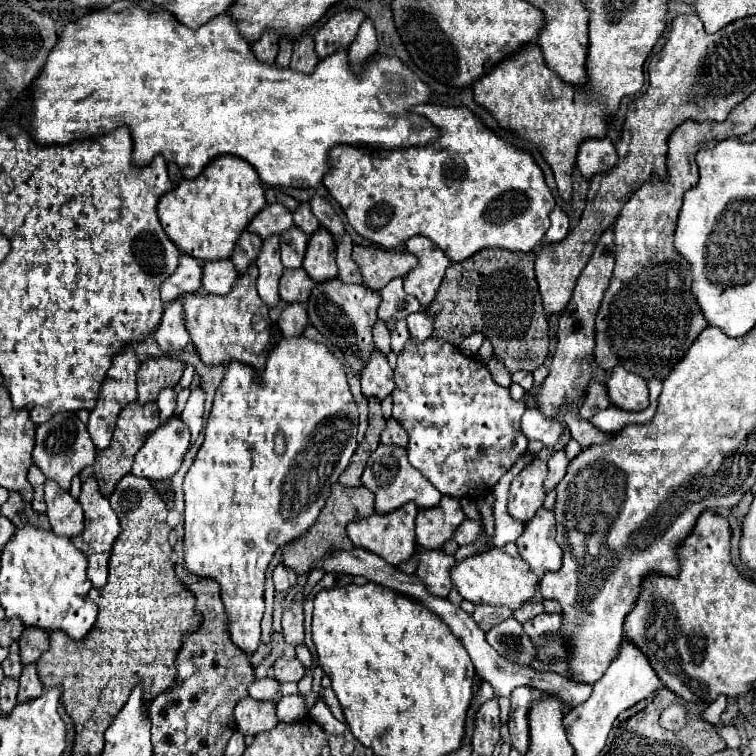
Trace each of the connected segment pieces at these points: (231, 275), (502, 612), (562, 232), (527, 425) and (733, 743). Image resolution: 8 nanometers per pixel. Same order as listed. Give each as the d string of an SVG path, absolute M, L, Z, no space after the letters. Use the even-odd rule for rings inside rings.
M217 259L215 263L203 263L203 291L213 295L225 295L231 291L239 273L229 259Z
M481 603L481 605L475 607L475 613L471 617L487 633L497 623L505 621L507 617L513 617L513 611L511 611L511 607L491 607L491 605L483 605Z
M555 207L549 217L551 217L551 227L549 227L543 243L557 243L557 241L565 239L565 235L569 233L569 217L561 207Z
M531 407L521 417L521 429L527 439L539 439L545 447L555 445L567 429L557 419L547 419L537 407Z
M717 725L717 733L719 737L727 743L727 747L739 747L741 745L741 739L739 739L739 733L733 725L727 725L727 727L721 727Z

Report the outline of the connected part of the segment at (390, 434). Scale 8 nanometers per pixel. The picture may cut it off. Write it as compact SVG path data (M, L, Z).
M389 419L383 433L381 433L381 443L385 445L407 445L407 433L403 431L403 427L399 427L399 423L395 423L395 419Z

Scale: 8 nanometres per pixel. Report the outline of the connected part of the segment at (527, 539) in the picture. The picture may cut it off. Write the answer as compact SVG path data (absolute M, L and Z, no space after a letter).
M539 509L533 519L525 525L523 535L517 539L521 557L529 563L531 571L541 579L547 571L557 571L561 567L561 549L553 539L555 517L553 511Z

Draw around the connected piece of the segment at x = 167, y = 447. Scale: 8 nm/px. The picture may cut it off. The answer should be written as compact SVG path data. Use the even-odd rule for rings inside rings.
M173 415L163 421L135 453L133 475L145 479L171 479L181 467L183 455L189 449L191 433L181 415Z

